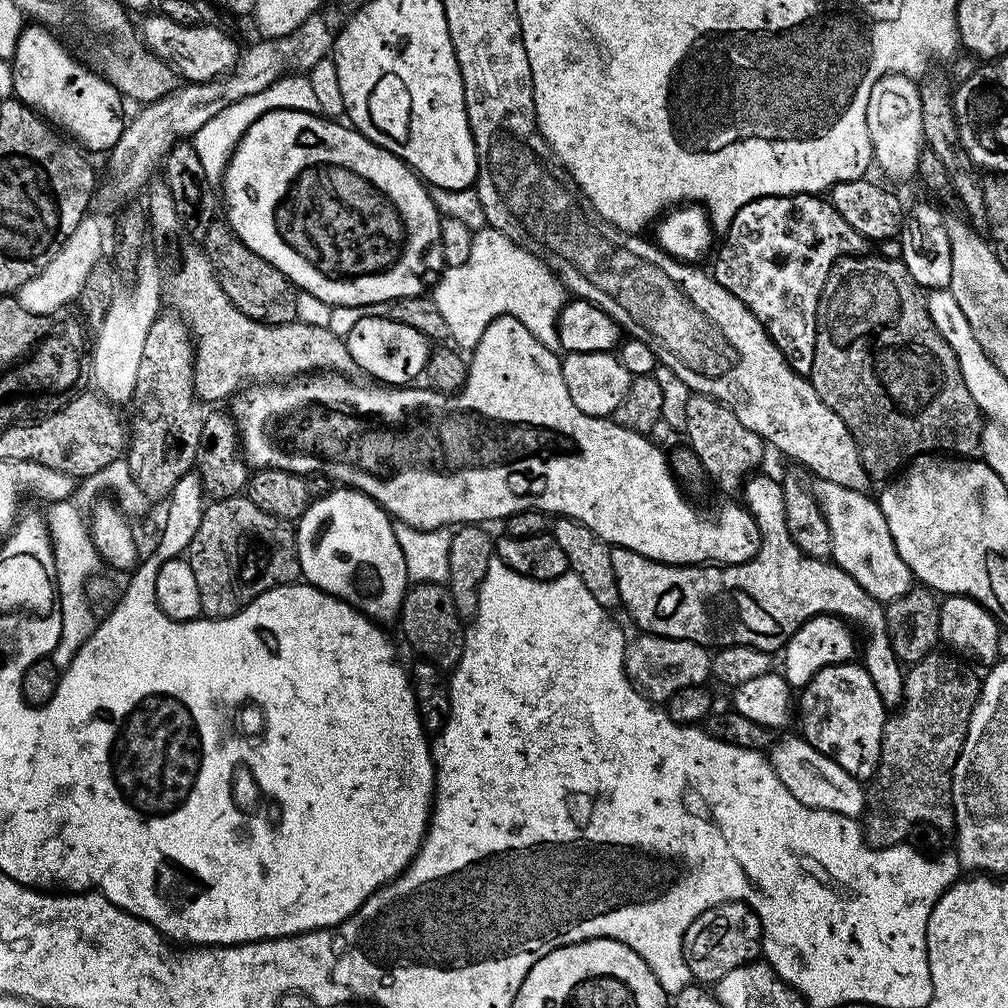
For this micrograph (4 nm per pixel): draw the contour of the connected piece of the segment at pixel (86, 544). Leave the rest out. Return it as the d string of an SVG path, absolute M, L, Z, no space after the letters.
M53 500L47 505L48 512L46 511L48 536L52 540L56 567L56 594L62 614L62 630L50 659L60 670L68 667L68 663L76 657L80 647L92 637L98 623L98 616L92 613L92 608L88 605L90 596L85 588L88 581L99 573L96 571L102 568L102 561L92 541L89 525L85 517L84 520L80 517L80 512L74 505L72 500Z

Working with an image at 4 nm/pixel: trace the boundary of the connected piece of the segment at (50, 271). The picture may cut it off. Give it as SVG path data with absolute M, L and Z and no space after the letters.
M92 214L85 215L84 221L76 227L74 234L70 234L70 238L58 250L50 266L46 266L37 276L30 278L30 282L23 284L20 291L15 293L17 302L30 314L51 317L51 312L56 312L68 303L71 305L78 300L86 278L105 252L103 226L92 217Z

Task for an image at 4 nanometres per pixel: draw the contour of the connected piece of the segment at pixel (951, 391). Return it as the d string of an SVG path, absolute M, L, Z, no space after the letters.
M849 254L841 256L832 269L828 271L824 289L821 291L820 301L816 307L816 349L814 350L814 364L810 375L814 390L842 422L850 430L850 434L858 450L860 461L873 481L884 482L893 474L899 473L909 462L925 454L955 454L960 458L972 458L980 451L980 430L982 427L982 413L979 406L970 398L970 390L966 390L966 382L962 382L962 370L958 366L958 358L954 350L938 334L934 322L930 318L925 301L922 299L918 286L910 278L904 261L899 258L889 258L883 254L868 256L869 254Z

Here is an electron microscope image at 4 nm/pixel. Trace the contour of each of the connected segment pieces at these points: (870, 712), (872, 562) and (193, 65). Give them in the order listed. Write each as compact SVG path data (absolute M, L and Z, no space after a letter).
M845 662L818 670L818 674L814 674L812 681L798 696L798 724L800 720L800 728L804 731L801 732L802 738L810 746L814 746L814 750L838 762L838 766L842 766L846 774L850 774L855 780L861 782L871 780L876 773L876 767L880 764L885 719L886 709L878 694L878 686L874 686L868 669L860 662Z
M817 479L815 483L811 485L810 491L816 496L830 526L831 559L836 565L846 570L846 574L850 574L850 578L854 578L862 590L872 595L873 600L897 600L909 592L914 587L912 571L906 562L902 562L894 546L894 538L890 538L890 526L886 526L886 518L879 503L873 497L871 500L871 495L838 486L829 480Z
M161 14L147 16L143 17L142 35L149 51L167 61L185 81L215 80L229 73L237 64L238 47L222 29L211 28L208 22L188 27Z

